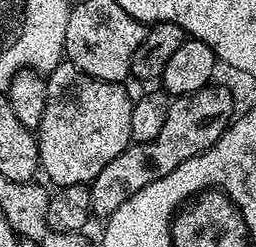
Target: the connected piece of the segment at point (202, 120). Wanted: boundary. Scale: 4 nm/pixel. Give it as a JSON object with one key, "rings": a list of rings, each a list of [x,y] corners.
{"rings":[[[219,83],[205,85],[200,91],[189,93],[183,97],[173,98],[168,107],[168,119],[164,119],[164,128],[160,135],[151,141],[132,143],[100,175],[89,182],[92,213],[95,218],[105,219],[120,207],[120,203],[128,203],[136,191],[144,191],[148,183],[156,183],[156,179],[164,179],[164,175],[176,171],[180,163],[203,153],[208,147],[220,139],[235,116],[234,97]]]}

